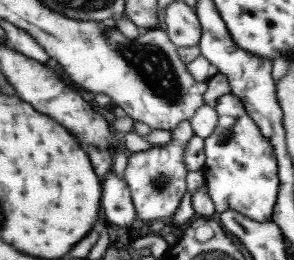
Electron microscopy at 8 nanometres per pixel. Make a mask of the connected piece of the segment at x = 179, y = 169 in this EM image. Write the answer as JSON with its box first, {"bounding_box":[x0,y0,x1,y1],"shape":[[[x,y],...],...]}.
{"bounding_box":[125,120,195,230],"shape":[[[187,120],[171,134],[173,134],[173,140],[167,146],[135,152],[129,158],[127,170],[125,170],[125,180],[133,192],[133,202],[137,206],[139,222],[161,220],[163,224],[167,224],[167,230],[173,230],[173,218],[175,216],[183,216],[179,212],[179,208],[181,208],[183,196],[189,194],[189,184],[187,184],[189,170],[185,164],[185,148],[187,148],[189,140],[195,136],[195,128]]]}

